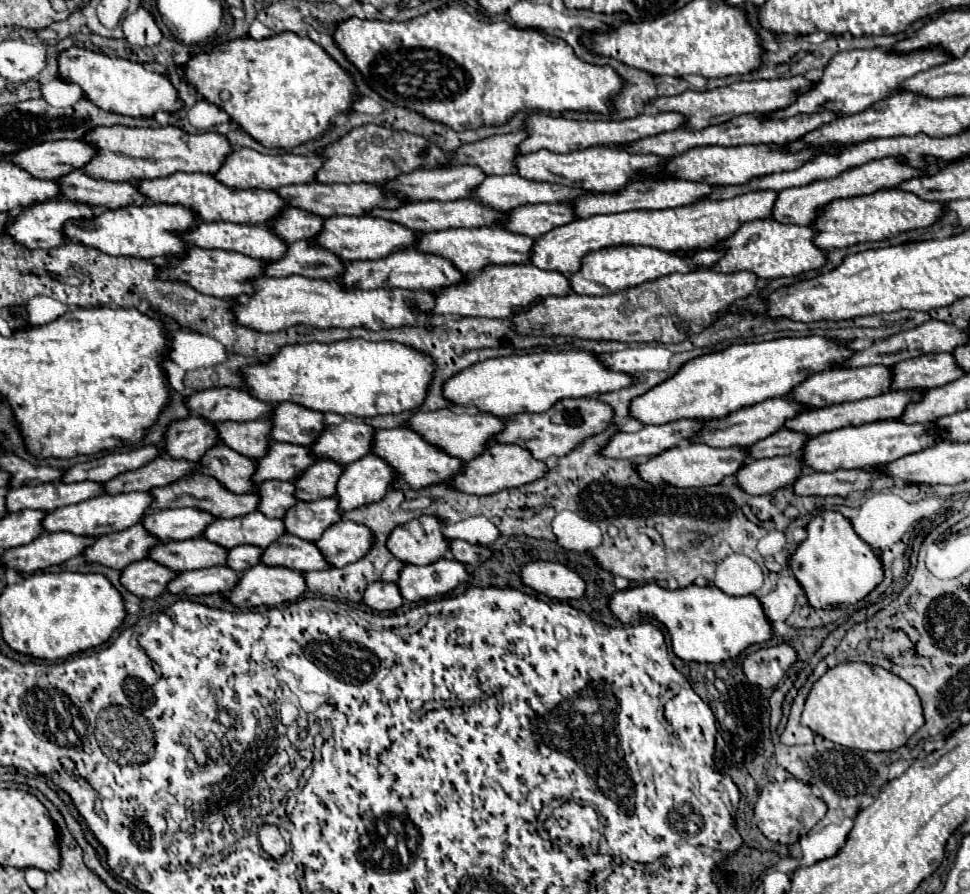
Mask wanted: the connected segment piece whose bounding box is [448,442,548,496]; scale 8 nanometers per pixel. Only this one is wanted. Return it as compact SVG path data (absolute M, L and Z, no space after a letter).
M498 444L492 446L492 450L488 450L488 454L484 454L484 458L474 458L468 462L468 470L464 470L464 474L460 474L460 478L456 478L456 482L448 482L458 490L464 490L466 494L494 494L500 490L508 490L508 488L518 488L524 484L530 484L538 478L542 478L548 472L548 464L542 460L536 460L530 450L520 448L516 444Z

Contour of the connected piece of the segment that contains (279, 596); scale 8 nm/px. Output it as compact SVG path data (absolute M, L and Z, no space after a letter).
M260 564L244 572L230 592L230 602L238 608L278 606L300 598L306 590L304 574L284 566Z

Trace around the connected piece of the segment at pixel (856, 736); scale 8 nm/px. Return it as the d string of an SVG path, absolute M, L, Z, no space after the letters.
M846 662L830 668L810 690L802 724L836 744L854 750L898 750L924 724L916 690L896 674L870 664Z

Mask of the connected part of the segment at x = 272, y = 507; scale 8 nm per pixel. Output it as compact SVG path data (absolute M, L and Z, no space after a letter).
M282 480L262 482L258 486L258 494L260 494L258 510L268 518L282 518L286 510L298 502L296 486L292 482L282 482Z

